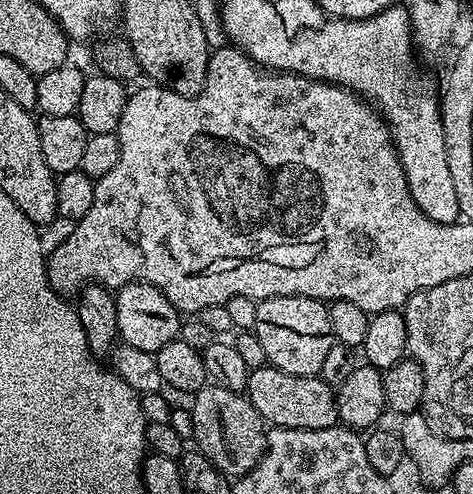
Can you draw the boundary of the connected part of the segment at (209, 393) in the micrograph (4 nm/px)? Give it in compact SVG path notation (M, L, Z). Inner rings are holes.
M208 385L194 392L190 400L193 417L193 443L204 457L228 477L247 475L259 464L267 449L267 431L262 417L253 409L246 394L218 385Z

